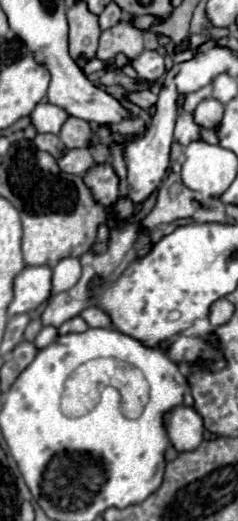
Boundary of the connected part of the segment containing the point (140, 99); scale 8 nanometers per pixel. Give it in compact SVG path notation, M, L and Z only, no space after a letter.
M144 89L141 91L126 92L125 98L128 102L133 103L140 108L148 111L156 104L158 97L149 89Z

